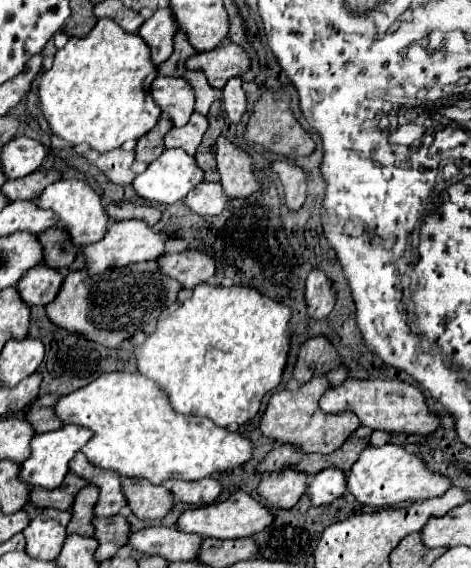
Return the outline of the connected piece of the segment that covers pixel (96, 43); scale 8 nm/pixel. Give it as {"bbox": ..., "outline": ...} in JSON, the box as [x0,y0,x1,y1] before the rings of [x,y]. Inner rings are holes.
{"bbox":[39,20,161,152],"outline":[[[99,20],[87,38],[69,38],[69,42],[55,52],[51,70],[43,72],[39,80],[39,108],[55,136],[63,138],[71,146],[85,142],[97,152],[109,152],[127,140],[139,140],[159,120],[161,112],[149,94],[155,70],[149,46],[139,34],[123,32],[113,20]]]}

